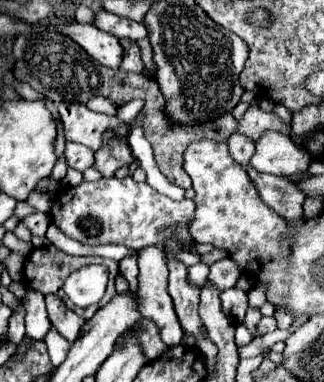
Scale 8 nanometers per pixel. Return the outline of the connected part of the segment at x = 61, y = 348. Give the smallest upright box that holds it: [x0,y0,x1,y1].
[44,326,70,366]

